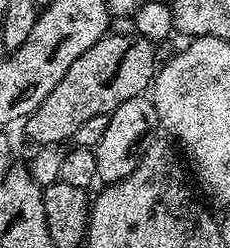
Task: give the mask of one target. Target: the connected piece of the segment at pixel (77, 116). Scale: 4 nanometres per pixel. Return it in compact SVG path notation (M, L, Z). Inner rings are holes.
M116 32L105 35L91 46L83 55L71 64L63 79L52 89L51 93L44 98L43 104L38 106L33 113L24 121L26 134L38 145L58 145L68 141L76 132L83 120L89 120L92 116L112 113L113 108L121 102L140 97L152 83L157 71L157 58L155 50L156 43L146 38L136 37L135 42L130 46L130 40L123 34Z

